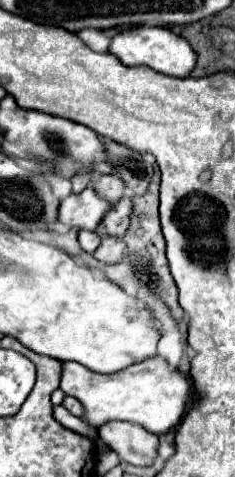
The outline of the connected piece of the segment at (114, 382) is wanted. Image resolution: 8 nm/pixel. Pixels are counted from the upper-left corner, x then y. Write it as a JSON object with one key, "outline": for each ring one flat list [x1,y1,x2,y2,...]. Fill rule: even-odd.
{"outline":[[160,356,146,358,142,364,130,364,112,374,92,372,76,362,62,362,60,390,64,390,68,396,74,396,82,404,82,420,96,430,112,420,128,420,144,426,148,432,158,436,166,434,182,420,186,408,184,404,192,396,192,386,186,376,178,370,168,368,166,360]]}

